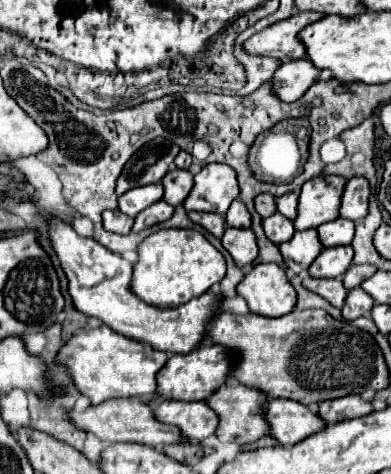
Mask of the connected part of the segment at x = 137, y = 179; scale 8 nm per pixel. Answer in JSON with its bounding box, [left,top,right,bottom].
[116,138,180,194]

